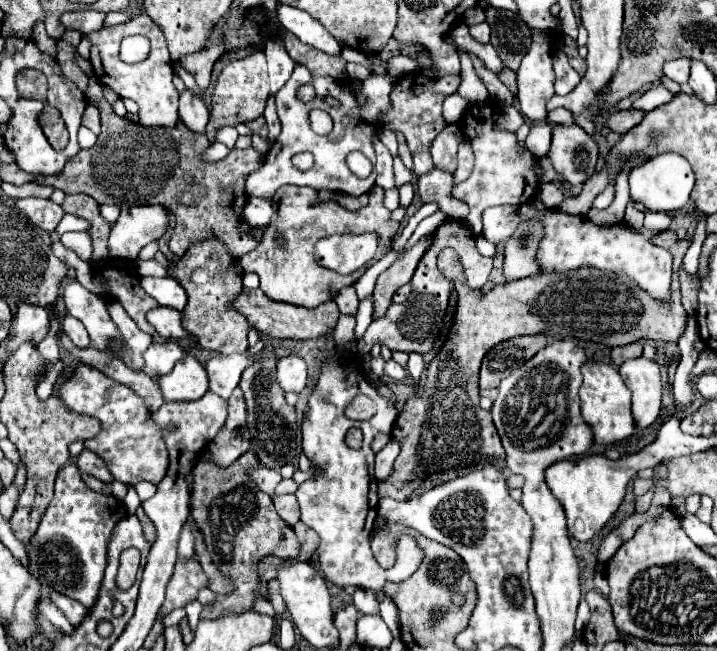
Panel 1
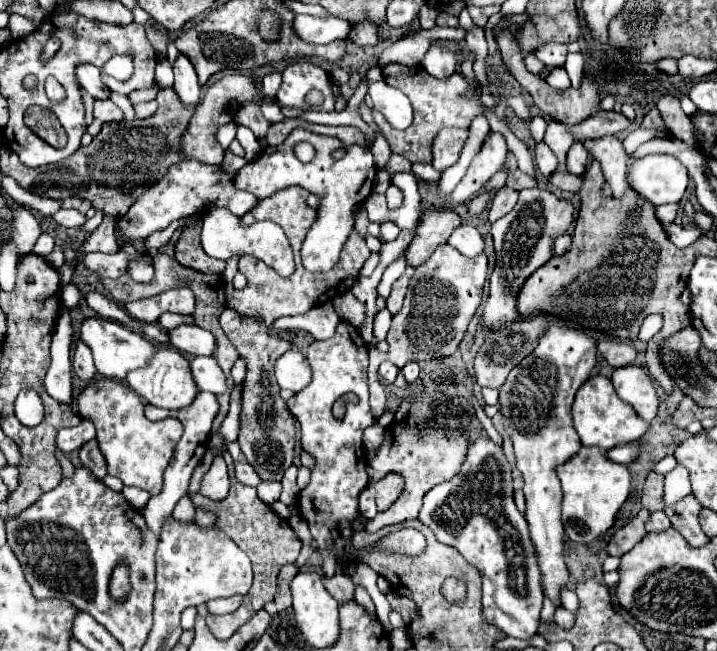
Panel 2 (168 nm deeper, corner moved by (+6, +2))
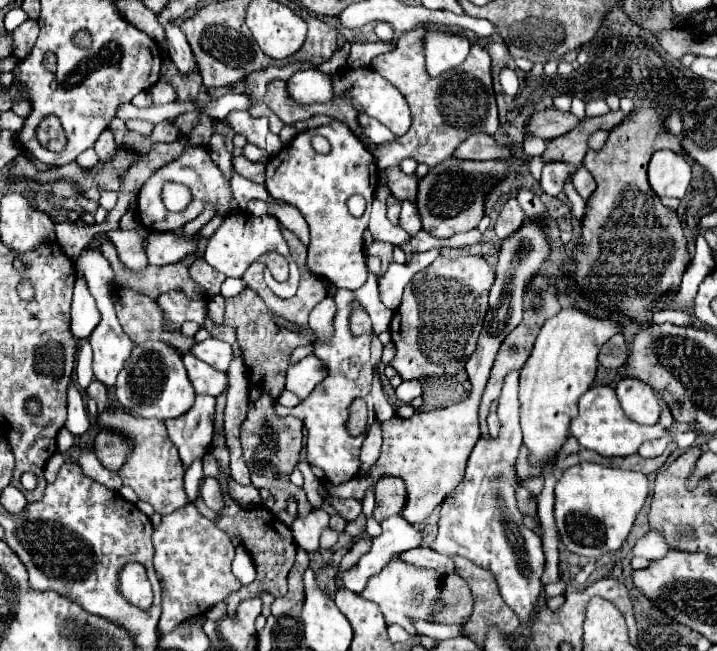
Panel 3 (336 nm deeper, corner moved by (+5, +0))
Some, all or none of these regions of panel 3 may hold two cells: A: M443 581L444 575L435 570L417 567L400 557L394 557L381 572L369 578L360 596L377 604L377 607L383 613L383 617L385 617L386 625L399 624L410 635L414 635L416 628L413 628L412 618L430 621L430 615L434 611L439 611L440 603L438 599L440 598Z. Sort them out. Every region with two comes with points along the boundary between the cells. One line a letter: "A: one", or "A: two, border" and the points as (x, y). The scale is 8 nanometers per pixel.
A: one

